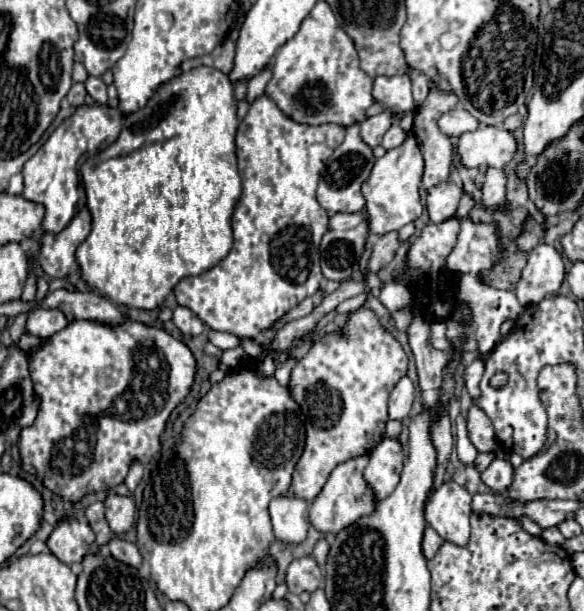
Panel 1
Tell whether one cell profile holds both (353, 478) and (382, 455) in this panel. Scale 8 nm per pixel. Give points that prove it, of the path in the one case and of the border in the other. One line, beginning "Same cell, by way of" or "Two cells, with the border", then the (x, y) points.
Two cells, with the border (368, 455), (369, 463), (365, 468), (364, 477), (366, 483), (369, 483), (369, 486), (373, 489), (374, 495), (377, 497), (377, 501)

